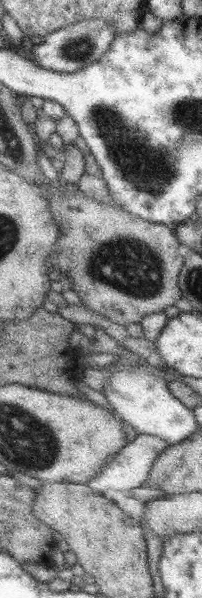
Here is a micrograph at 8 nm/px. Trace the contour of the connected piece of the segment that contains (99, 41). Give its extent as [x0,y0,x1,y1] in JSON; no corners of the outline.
[31,19,115,73]

